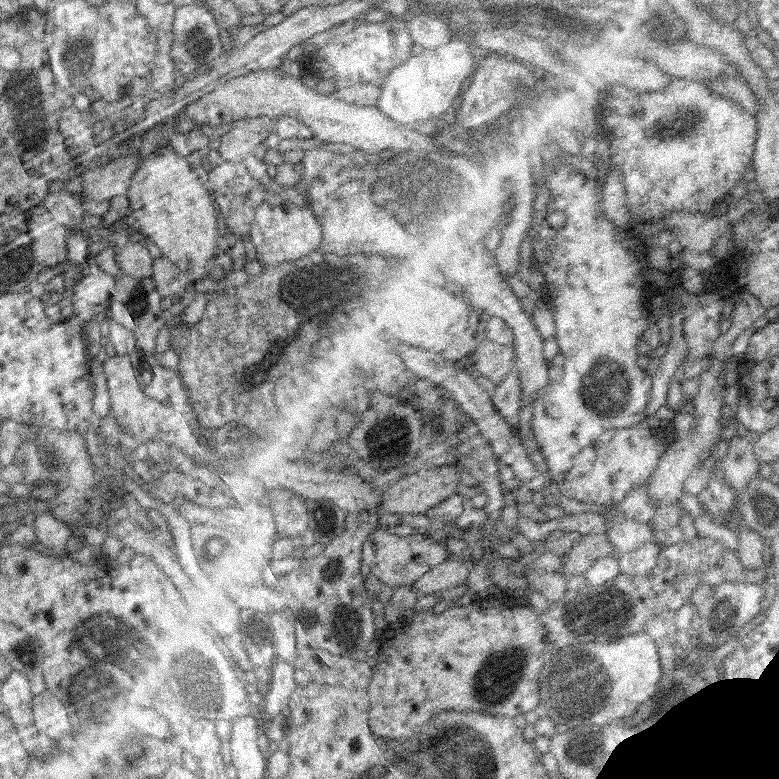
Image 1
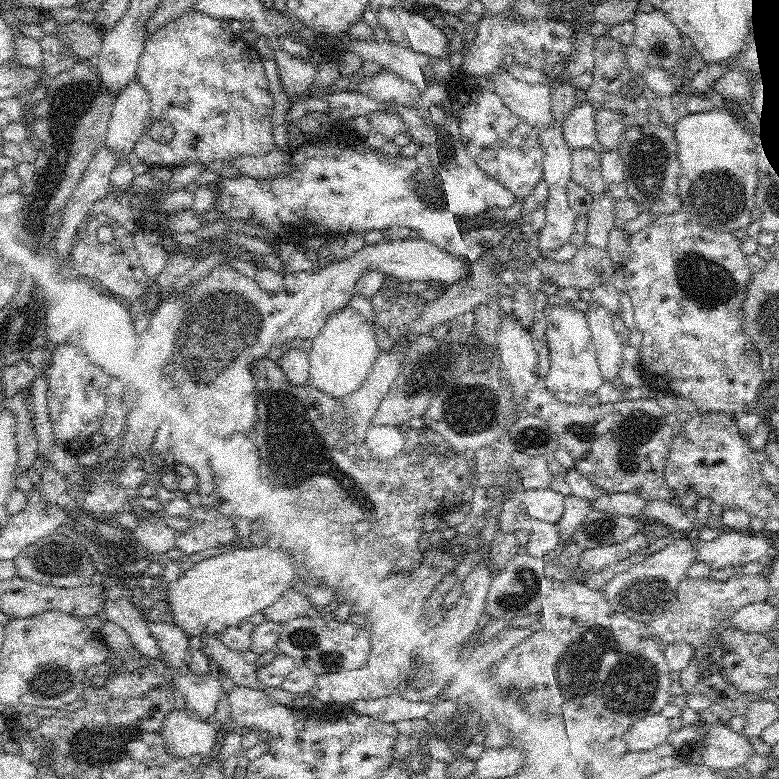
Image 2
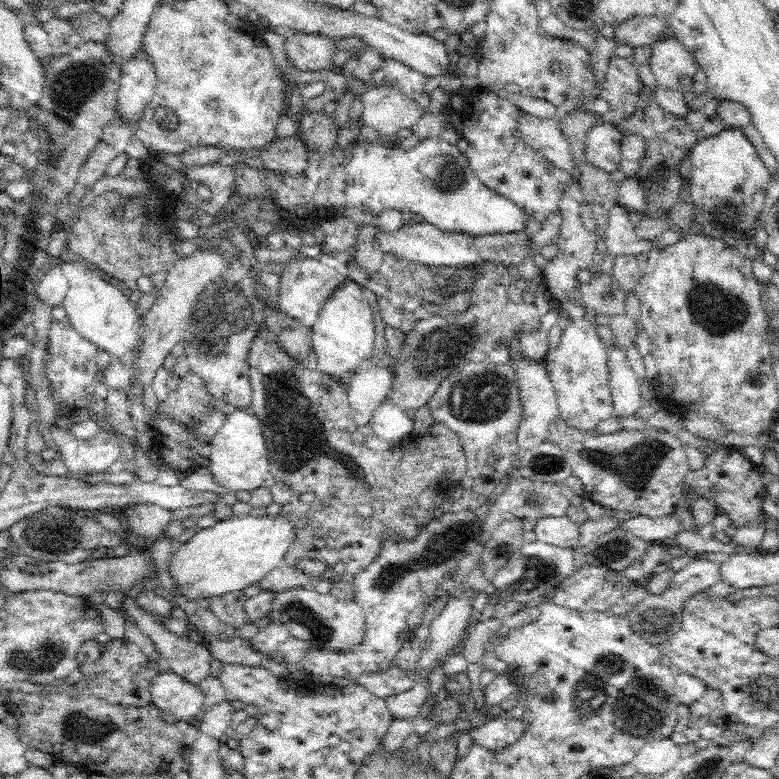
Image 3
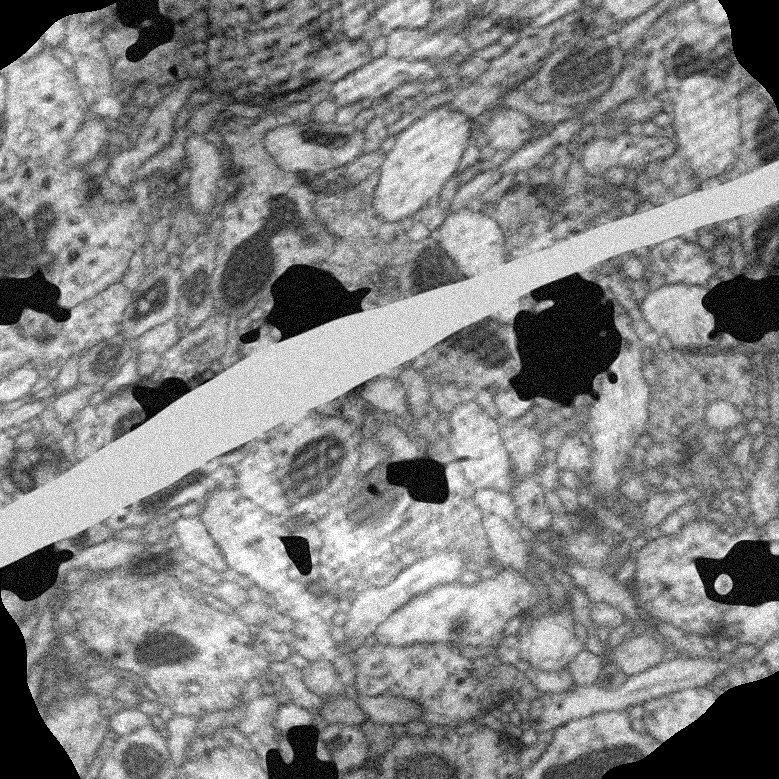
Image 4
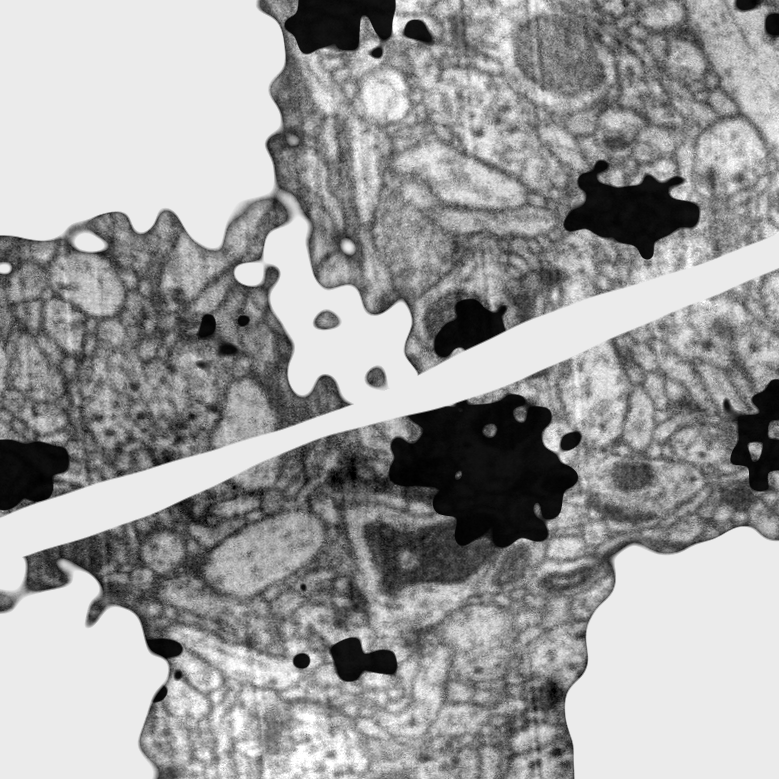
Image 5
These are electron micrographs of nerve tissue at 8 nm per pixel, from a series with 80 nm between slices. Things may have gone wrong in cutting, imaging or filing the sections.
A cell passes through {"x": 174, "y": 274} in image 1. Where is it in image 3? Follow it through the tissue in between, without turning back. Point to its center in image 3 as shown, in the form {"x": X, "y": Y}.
{"x": 285, "y": 578}

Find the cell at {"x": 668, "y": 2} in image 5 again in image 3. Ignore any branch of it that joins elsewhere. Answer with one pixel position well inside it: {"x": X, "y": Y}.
{"x": 634, "y": 33}

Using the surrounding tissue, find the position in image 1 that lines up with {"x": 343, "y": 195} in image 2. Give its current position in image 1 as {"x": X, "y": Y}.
{"x": 589, "y": 300}

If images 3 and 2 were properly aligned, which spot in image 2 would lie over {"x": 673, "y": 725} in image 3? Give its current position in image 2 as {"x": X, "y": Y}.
{"x": 663, "y": 699}

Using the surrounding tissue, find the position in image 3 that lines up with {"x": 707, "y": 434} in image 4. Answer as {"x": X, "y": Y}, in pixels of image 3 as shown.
{"x": 142, "y": 207}

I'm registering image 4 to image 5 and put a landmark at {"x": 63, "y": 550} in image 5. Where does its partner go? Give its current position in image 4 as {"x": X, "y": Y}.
{"x": 586, "y": 72}

